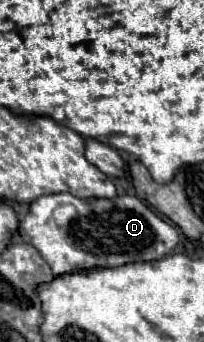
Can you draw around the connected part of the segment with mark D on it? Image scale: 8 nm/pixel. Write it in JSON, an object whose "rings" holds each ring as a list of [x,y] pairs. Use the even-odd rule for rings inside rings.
{"rings":[[[54,193],[38,197],[28,215],[18,227],[22,241],[34,245],[46,259],[54,275],[62,275],[74,269],[92,267],[118,267],[132,261],[152,261],[166,257],[180,243],[178,231],[150,211],[138,197],[118,195],[114,199],[78,199],[70,193]],[[60,203],[72,203],[78,211],[68,229],[58,227],[52,221],[52,209]]]}

